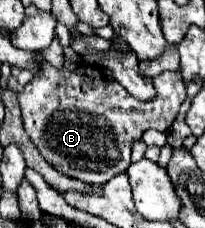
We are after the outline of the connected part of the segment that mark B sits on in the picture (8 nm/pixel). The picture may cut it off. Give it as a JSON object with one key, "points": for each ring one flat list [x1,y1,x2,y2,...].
{"points":[[44,62,42,76,18,92,24,130,46,162,58,172,88,184,104,184,128,170,132,142,142,138,142,132,148,128,166,132,186,100,184,82,178,72,162,72,152,82,156,98,142,102,132,98,118,82,108,82,100,68,82,64,76,72,70,72]]}

